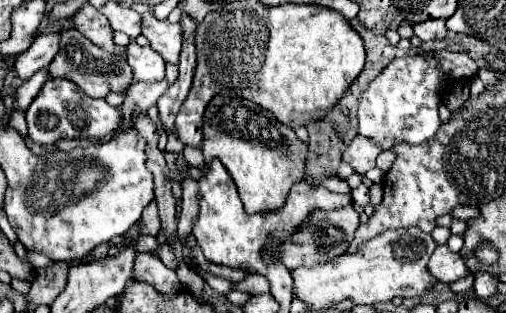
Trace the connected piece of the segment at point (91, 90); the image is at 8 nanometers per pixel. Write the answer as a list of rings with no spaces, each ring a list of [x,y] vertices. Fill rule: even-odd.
[[[62,29],[60,51],[50,63],[50,77],[64,77],[74,81],[88,97],[104,99],[108,93],[124,93],[134,83],[134,71],[124,57],[106,53],[106,49],[94,45],[90,39],[82,37],[76,29]]]

